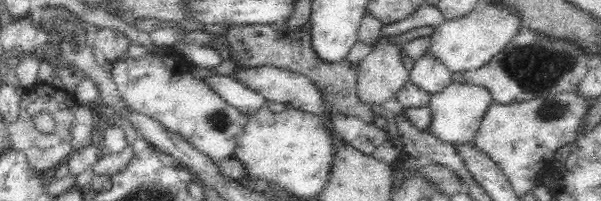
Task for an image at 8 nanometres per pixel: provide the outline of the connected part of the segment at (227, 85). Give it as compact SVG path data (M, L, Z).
M228 75L208 77L205 82L220 96L229 106L236 108L240 114L250 117L266 105L262 95L244 86L238 80Z

